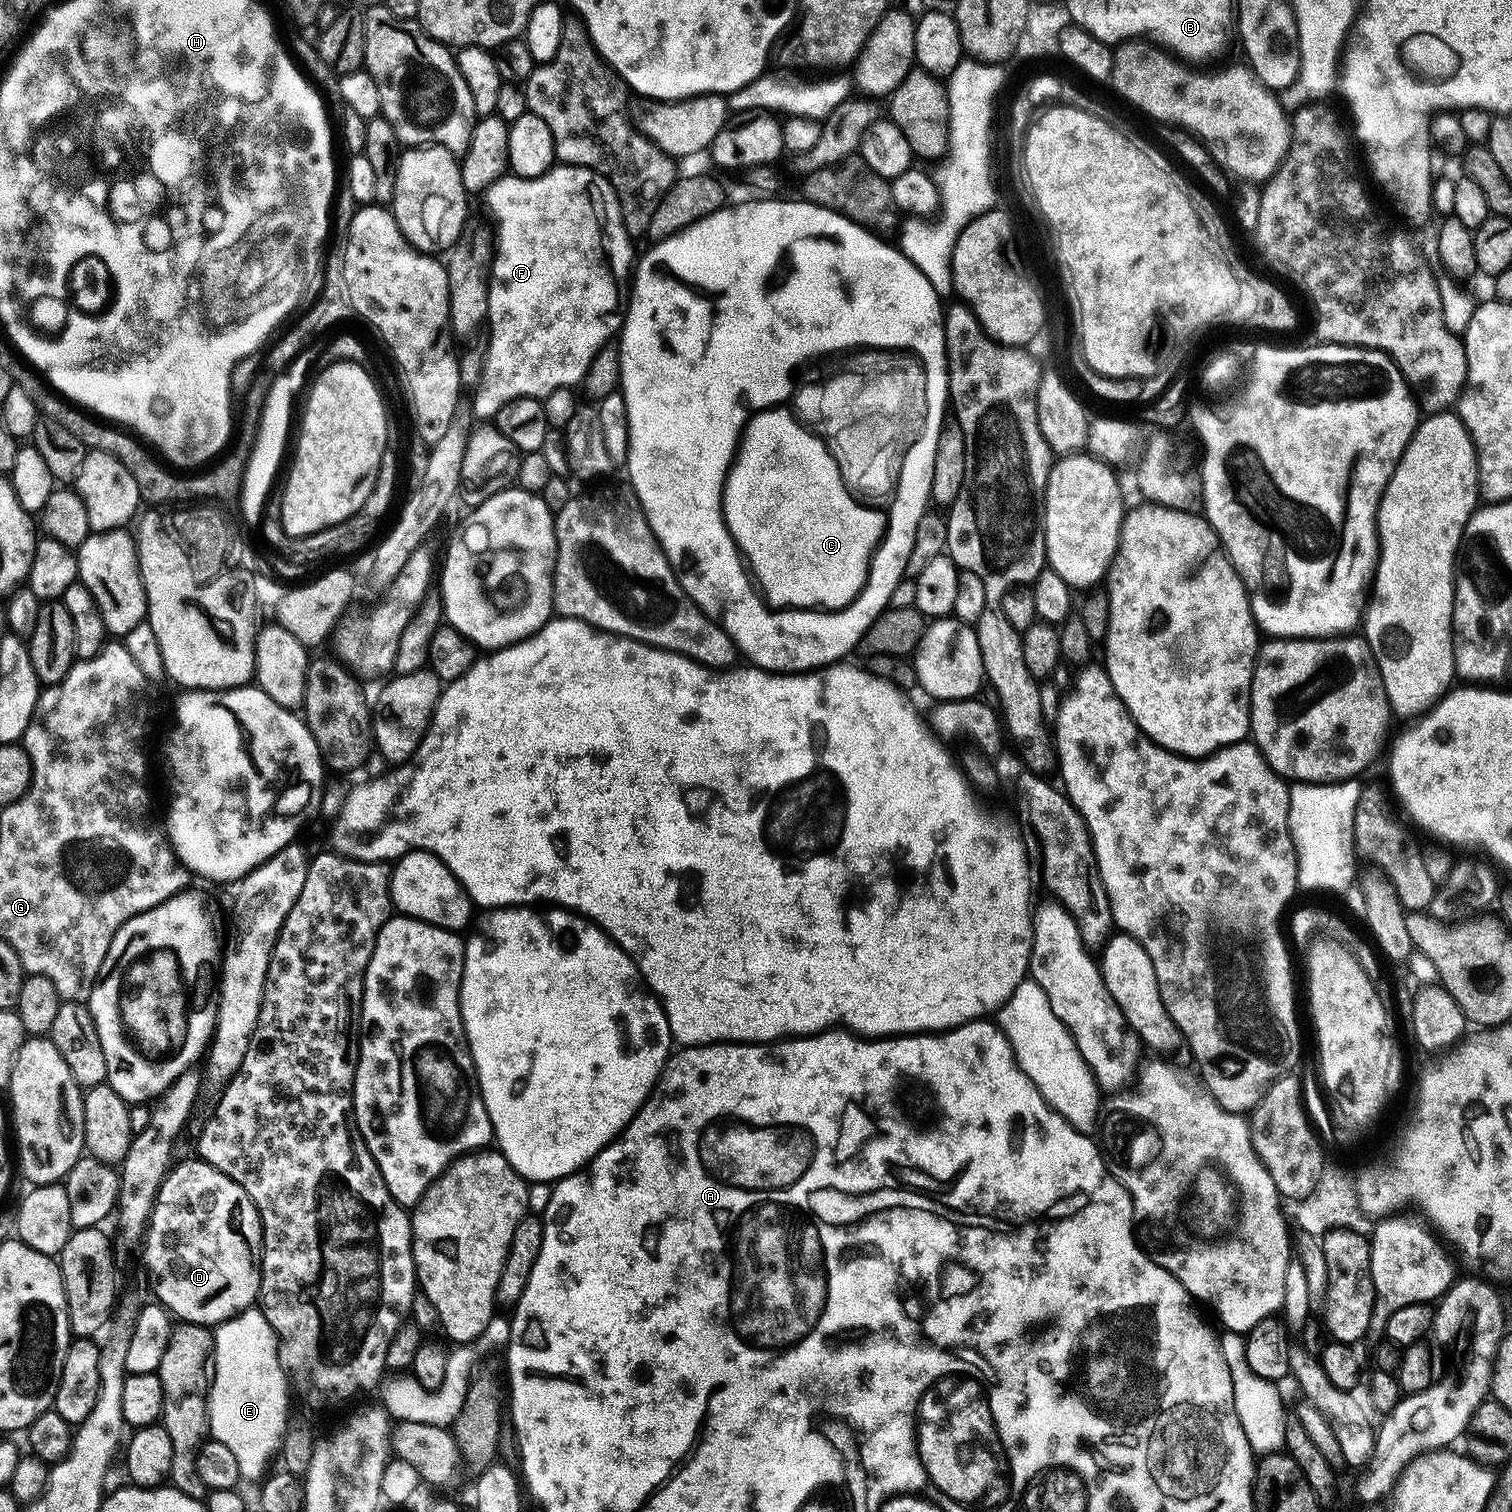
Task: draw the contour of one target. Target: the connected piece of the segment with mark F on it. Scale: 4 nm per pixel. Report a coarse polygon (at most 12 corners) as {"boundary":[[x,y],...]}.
{"boundary":[[577,164],[505,174],[488,353],[497,409],[583,381],[619,333],[633,241]]}

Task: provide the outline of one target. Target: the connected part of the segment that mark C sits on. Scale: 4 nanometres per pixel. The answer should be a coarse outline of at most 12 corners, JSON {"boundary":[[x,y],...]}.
{"boundary":[[787,407],[754,412],[724,521],[776,610],[839,610],[886,516]]}

